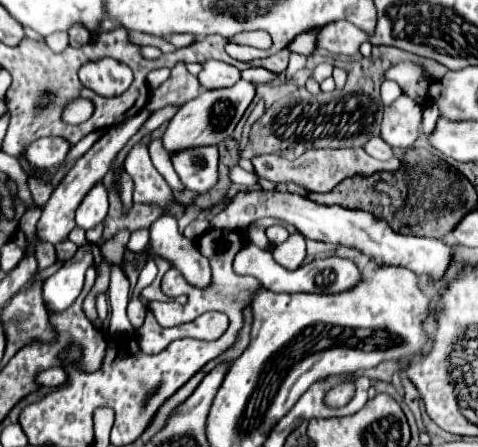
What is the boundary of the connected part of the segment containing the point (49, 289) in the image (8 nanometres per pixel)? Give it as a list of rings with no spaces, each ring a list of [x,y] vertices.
[[[81,247],[69,261],[65,261],[59,271],[55,275],[51,275],[49,279],[45,279],[43,283],[43,305],[49,313],[61,313],[65,311],[71,303],[75,301],[83,287],[83,278],[85,271],[89,267],[99,267],[101,265],[101,253],[97,247]]]

